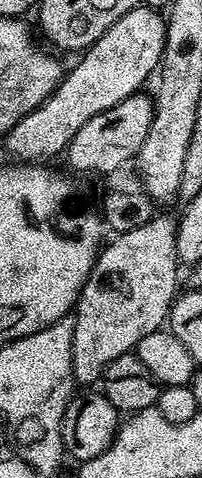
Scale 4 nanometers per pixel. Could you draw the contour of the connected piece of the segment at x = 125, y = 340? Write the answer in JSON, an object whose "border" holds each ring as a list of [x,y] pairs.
{"border":[[[154,214],[139,230],[118,232],[113,241],[106,243],[97,253],[91,274],[83,286],[77,307],[72,313],[75,318],[75,338],[71,344],[71,364],[73,378],[78,385],[93,386],[105,375],[105,368],[115,362],[115,358],[130,355],[138,342],[166,327],[173,301],[179,295],[177,288],[177,220],[174,217]]]}

